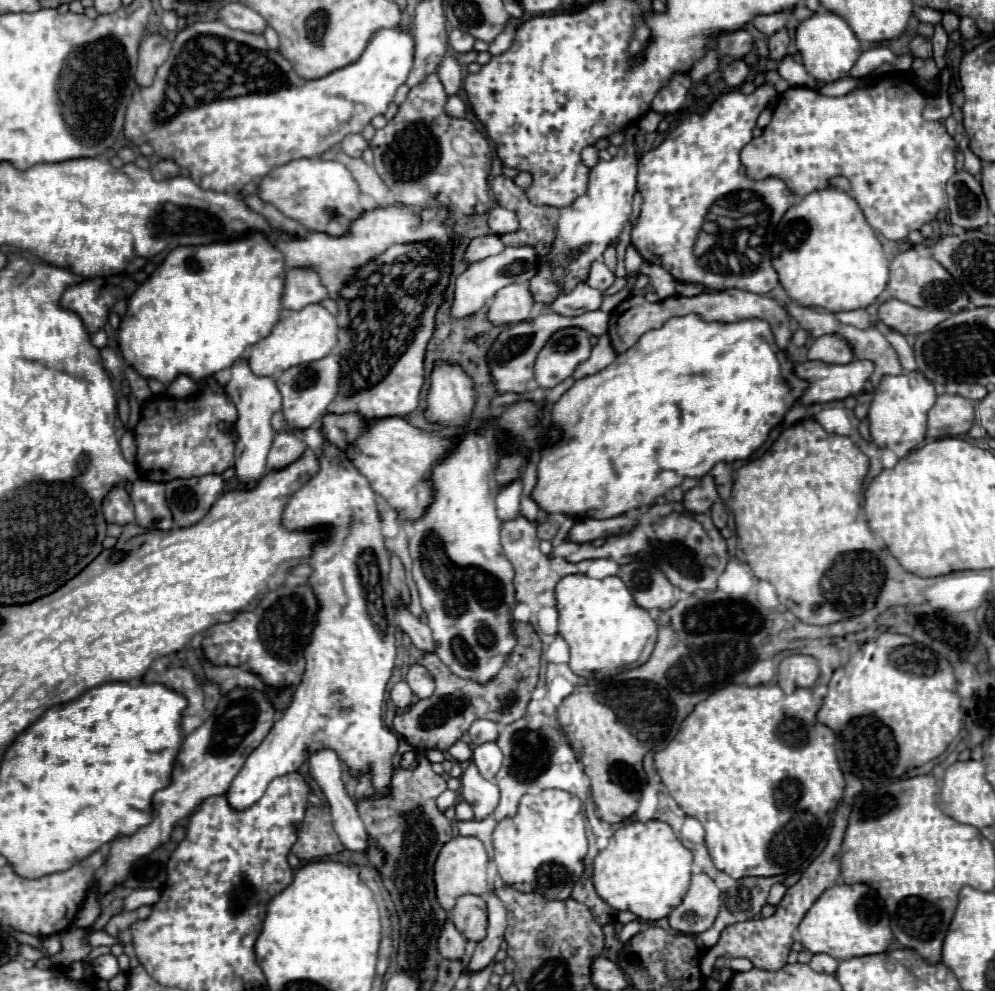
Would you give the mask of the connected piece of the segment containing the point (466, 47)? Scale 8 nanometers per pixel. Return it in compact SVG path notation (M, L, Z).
M451 30L449 34L449 46L455 50L455 52L469 52L473 50L473 44L475 44L475 38L473 36L467 36L467 32L459 32L459 30Z

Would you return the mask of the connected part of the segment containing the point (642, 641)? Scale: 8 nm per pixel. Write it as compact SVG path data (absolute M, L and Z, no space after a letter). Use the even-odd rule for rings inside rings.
M583 574L565 576L557 584L559 634L571 648L569 666L577 676L595 678L605 668L635 668L647 662L657 642L657 624L649 612L635 604L621 578L595 580Z

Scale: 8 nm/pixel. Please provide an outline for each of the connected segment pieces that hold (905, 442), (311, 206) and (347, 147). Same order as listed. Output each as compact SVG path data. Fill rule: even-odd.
M907 372L899 376L885 376L875 388L869 408L871 438L877 446L893 450L899 458L917 448L927 434L927 412L937 400L935 386L921 372Z
M301 158L275 168L275 172L269 172L259 182L257 194L285 216L301 222L309 232L325 232L335 238L345 236L351 224L365 212L359 202L359 184L353 174L343 164L321 158Z
M351 134L351 136L345 136L343 142L341 142L341 148L347 156L353 156L353 158L361 158L363 150L369 146L367 140L363 140L361 134Z

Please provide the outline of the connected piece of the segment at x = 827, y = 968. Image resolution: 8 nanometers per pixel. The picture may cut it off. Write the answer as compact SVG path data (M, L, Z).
M813 954L809 966L811 966L815 972L835 974L835 970L837 970L837 966L839 966L839 960L835 960L835 958L829 956L829 954Z

